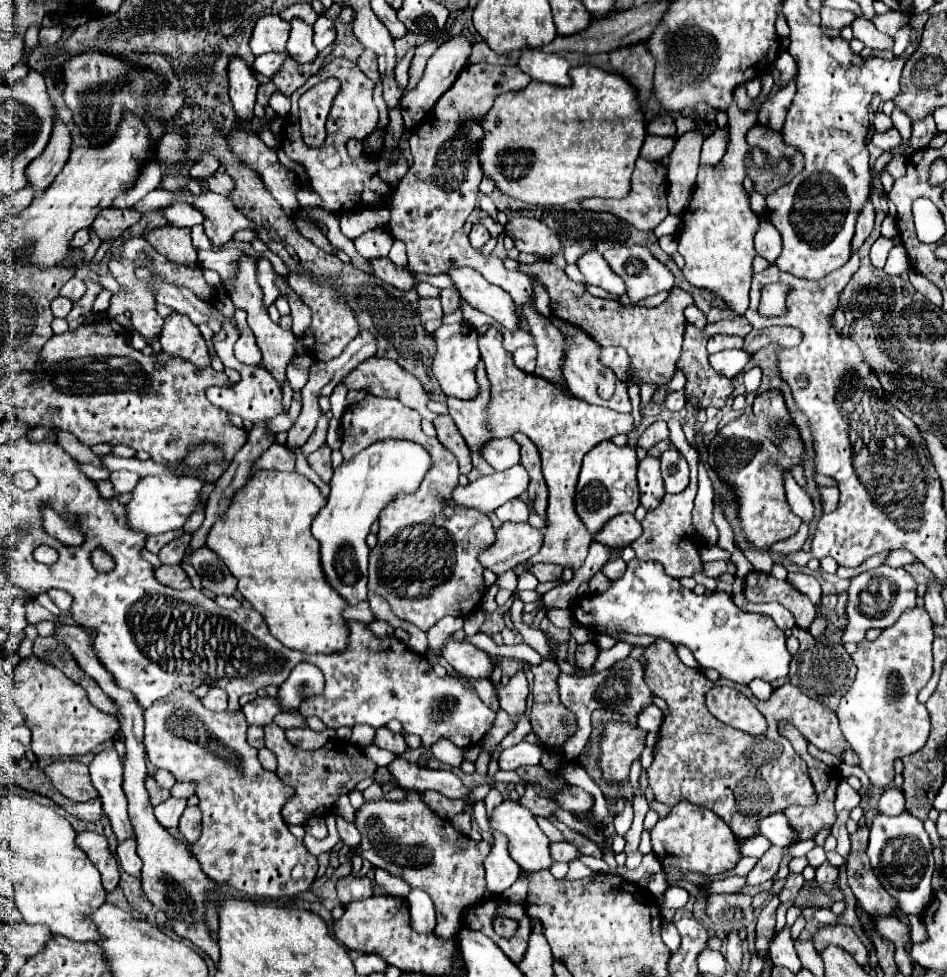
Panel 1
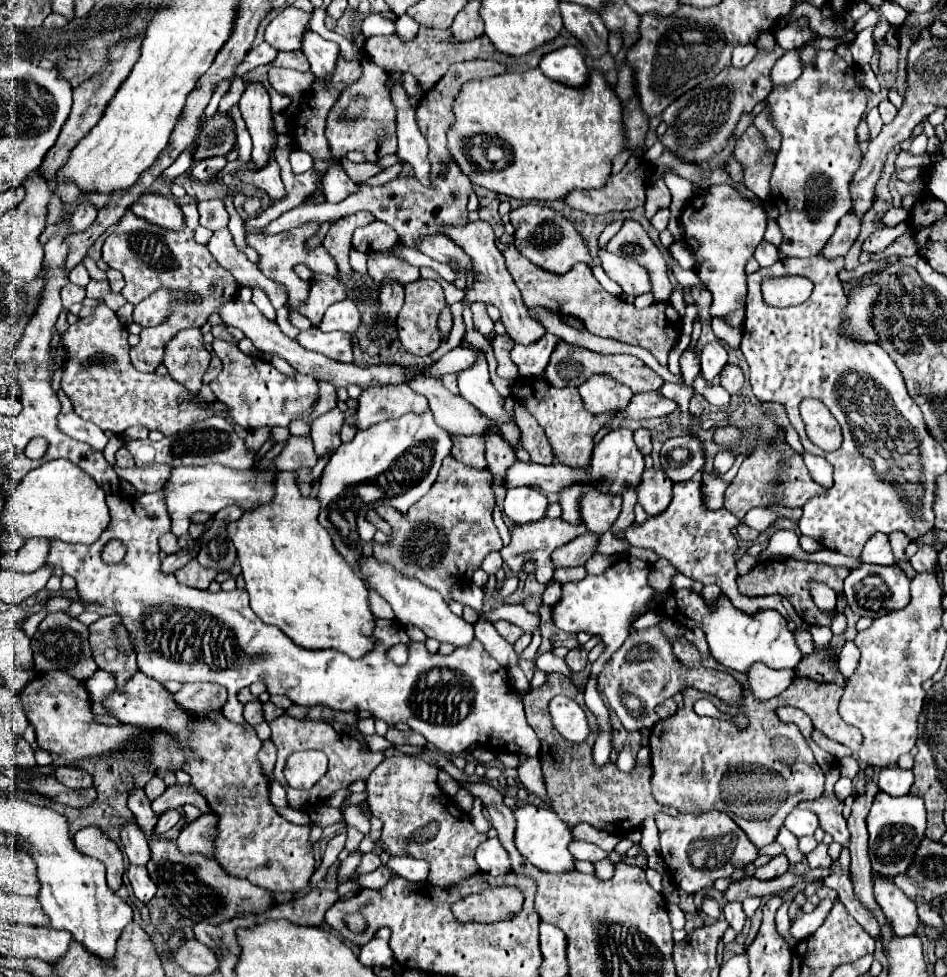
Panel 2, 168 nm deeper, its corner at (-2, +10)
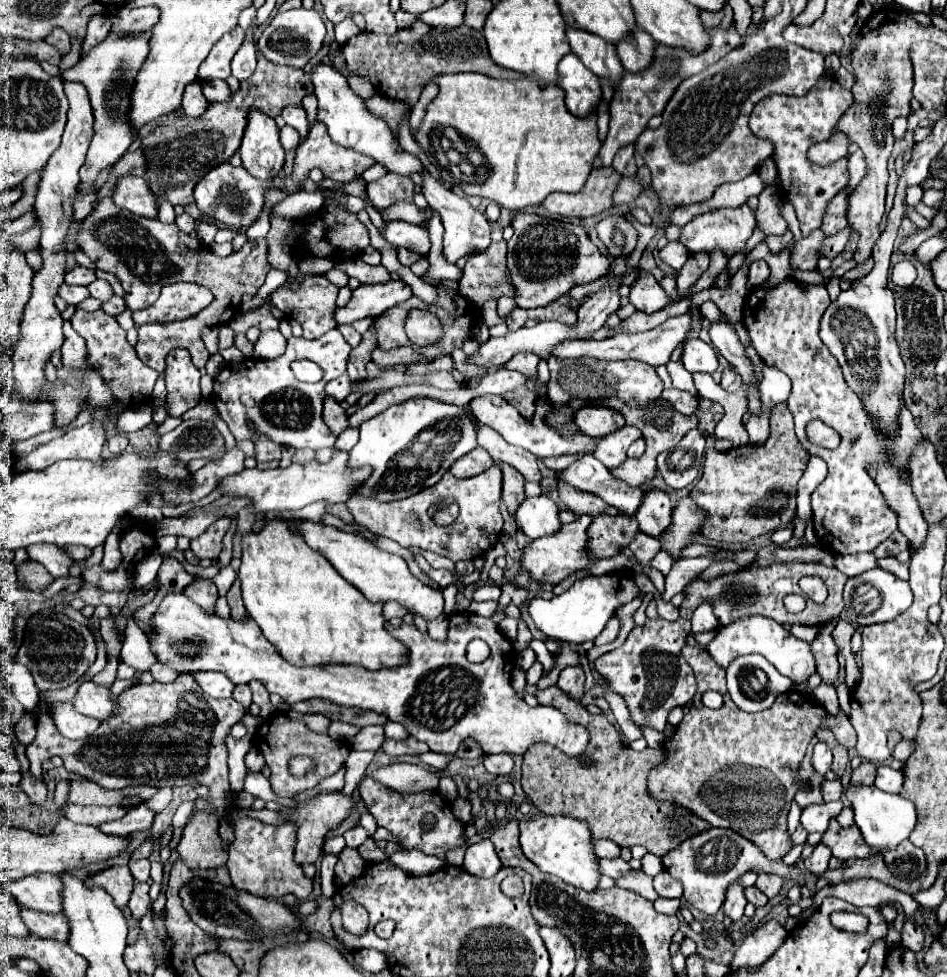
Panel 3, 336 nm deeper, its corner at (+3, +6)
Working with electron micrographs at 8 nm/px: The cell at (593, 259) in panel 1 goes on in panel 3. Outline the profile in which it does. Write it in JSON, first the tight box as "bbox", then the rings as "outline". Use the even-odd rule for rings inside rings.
{"bbox":[631,270,673,314],"outline":[[[639,270],[639,280],[637,284],[631,288],[631,304],[645,314],[653,314],[663,310],[665,306],[669,306],[673,300],[669,298],[669,294],[659,286],[659,282],[649,274]]]}

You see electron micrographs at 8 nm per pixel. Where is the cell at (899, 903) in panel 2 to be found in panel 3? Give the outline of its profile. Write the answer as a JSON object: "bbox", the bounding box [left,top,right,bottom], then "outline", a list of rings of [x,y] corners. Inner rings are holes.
{"bbox":[901,918,925,952],"outline":[[[905,918],[903,930],[901,930],[901,938],[903,938],[903,946],[909,948],[911,952],[921,952],[925,948],[925,934],[923,928],[919,924],[915,924],[913,918]]]}

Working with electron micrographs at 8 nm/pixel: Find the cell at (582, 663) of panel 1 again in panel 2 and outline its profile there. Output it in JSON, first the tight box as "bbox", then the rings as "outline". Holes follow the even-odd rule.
{"bbox":[566,648,588,672],"outline":[[[572,648],[566,656],[566,664],[574,670],[574,672],[582,672],[588,666],[588,650],[584,648]]]}

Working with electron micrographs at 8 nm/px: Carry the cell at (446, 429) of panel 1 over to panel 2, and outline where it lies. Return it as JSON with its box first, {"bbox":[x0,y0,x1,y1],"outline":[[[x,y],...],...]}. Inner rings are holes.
{"bbox":[452,436,486,468],"outline":[[[452,436],[452,454],[472,468],[486,468],[482,436]]]}

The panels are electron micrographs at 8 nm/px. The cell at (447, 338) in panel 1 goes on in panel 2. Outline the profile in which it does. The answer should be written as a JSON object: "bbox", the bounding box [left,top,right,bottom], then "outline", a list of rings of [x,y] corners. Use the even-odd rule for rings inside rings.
{"bbox":[456,360,508,424],"outline":[[[480,360],[480,364],[472,364],[472,368],[466,368],[464,372],[456,372],[458,378],[458,388],[460,396],[470,402],[474,408],[502,424],[508,420],[508,414],[502,408],[504,398],[496,392],[490,374],[488,374],[488,364],[486,360]]]}

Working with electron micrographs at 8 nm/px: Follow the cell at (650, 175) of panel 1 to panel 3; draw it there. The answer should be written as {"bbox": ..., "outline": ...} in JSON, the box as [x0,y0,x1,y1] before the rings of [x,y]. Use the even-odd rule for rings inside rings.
{"bbox":[543,168,621,218],"outline":[[[593,168],[591,176],[587,178],[587,184],[583,186],[583,192],[577,194],[563,194],[553,192],[543,200],[543,208],[551,214],[565,216],[565,218],[587,218],[593,214],[599,214],[603,210],[609,210],[613,206],[613,192],[617,188],[617,182],[621,176],[613,168]]]}

